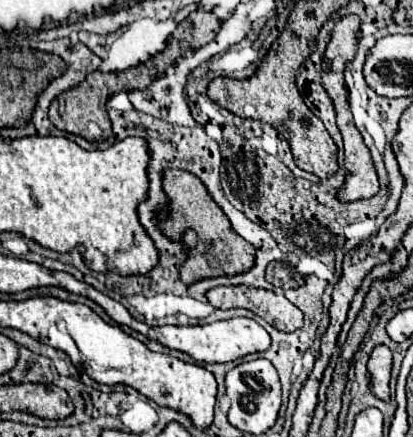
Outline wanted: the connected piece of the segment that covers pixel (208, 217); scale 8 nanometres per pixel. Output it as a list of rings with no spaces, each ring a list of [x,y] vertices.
[[[167,169],[163,171],[163,189],[171,199],[167,207],[167,215],[163,215],[163,223],[161,223],[163,233],[171,239],[179,239],[183,231],[193,229],[197,231],[199,237],[197,249],[189,251],[189,259],[181,267],[181,281],[185,285],[191,285],[201,279],[245,273],[253,267],[255,261],[253,245],[249,245],[241,235],[233,231],[223,209],[213,201],[213,197],[209,197],[207,187],[201,183],[197,175],[181,169]]]

